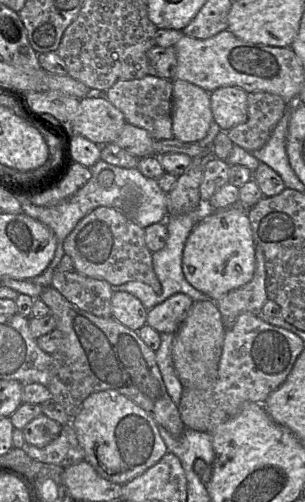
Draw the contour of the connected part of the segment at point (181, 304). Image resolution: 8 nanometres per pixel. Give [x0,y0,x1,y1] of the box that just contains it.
[146,293,193,334]

